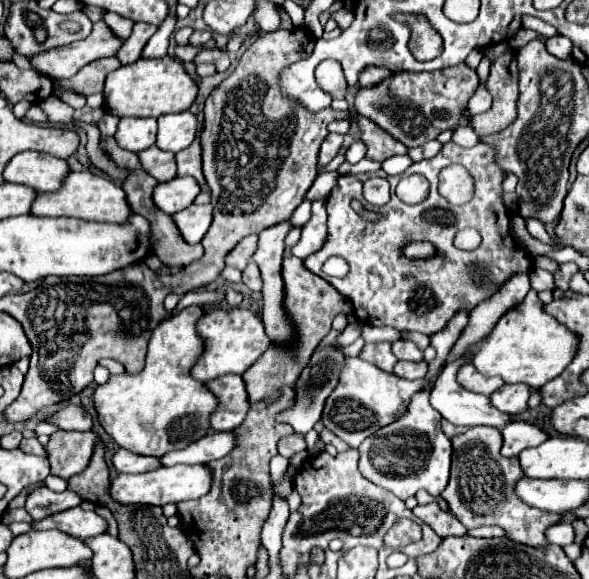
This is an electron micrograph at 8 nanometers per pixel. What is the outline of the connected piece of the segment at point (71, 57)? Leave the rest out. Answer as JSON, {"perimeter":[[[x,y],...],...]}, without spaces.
{"perimeter":[[[98,21],[94,23],[92,33],[86,39],[70,43],[66,47],[56,47],[54,51],[42,51],[42,55],[28,57],[28,61],[32,63],[34,71],[42,75],[70,79],[86,63],[102,57],[114,57],[120,45],[122,41],[112,35],[108,25],[104,21]]]}

